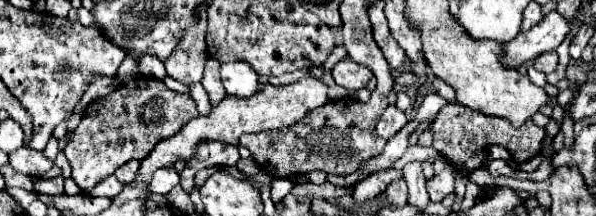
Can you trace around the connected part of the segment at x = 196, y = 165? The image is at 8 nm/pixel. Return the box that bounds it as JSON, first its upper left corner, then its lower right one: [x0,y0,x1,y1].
[180,142,240,192]

